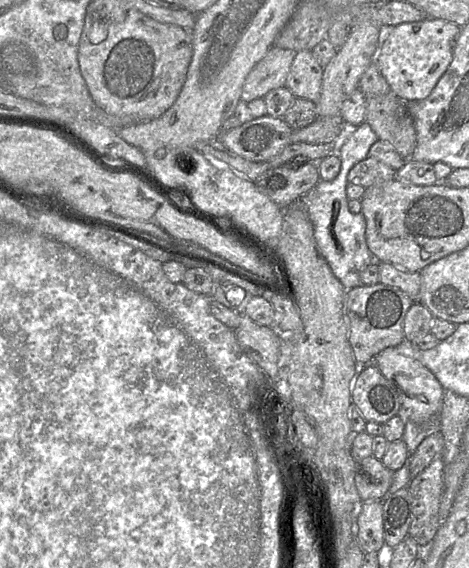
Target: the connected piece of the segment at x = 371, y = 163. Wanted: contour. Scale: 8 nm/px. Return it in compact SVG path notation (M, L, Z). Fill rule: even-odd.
M367 157L351 168L347 178L348 182L367 188L396 179L396 171L376 158Z

